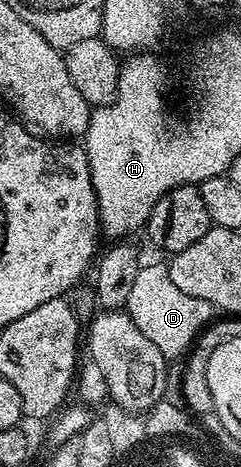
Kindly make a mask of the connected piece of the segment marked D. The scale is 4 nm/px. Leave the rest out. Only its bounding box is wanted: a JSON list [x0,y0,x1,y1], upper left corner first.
[126,264,214,359]

